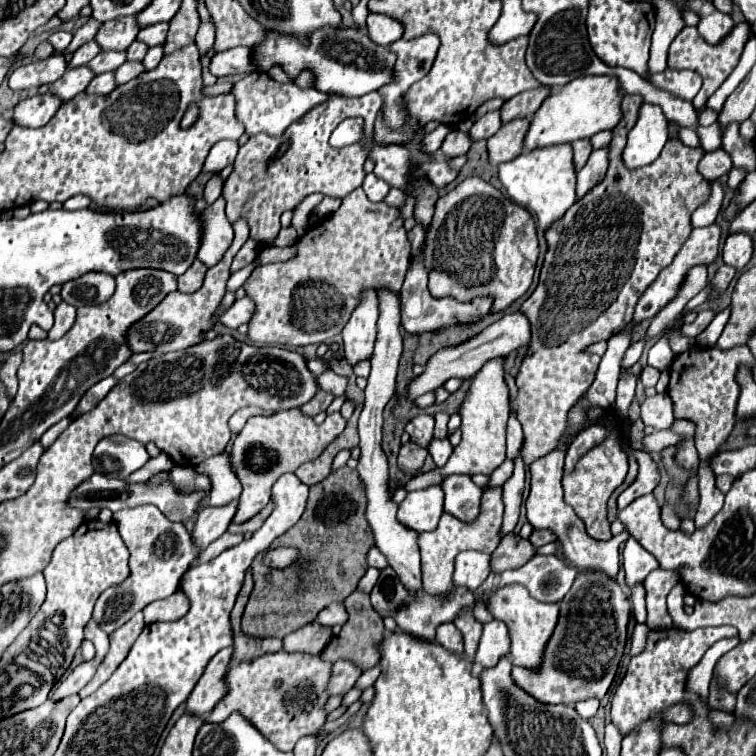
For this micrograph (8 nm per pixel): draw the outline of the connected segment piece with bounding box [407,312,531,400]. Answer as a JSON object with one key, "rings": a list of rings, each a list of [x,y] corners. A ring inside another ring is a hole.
{"rings":[[[521,312],[505,314],[501,320],[493,322],[491,326],[487,326],[477,336],[471,336],[465,342],[461,342],[461,344],[441,348],[437,354],[433,354],[429,358],[429,362],[425,364],[423,374],[415,376],[409,382],[409,386],[407,386],[407,398],[413,400],[413,398],[417,398],[417,396],[421,396],[421,394],[425,394],[429,390],[435,390],[435,388],[443,386],[445,380],[449,380],[449,378],[471,378],[473,372],[477,372],[487,360],[491,360],[495,356],[507,356],[509,352],[517,350],[519,346],[527,346],[529,340],[531,340],[529,320]]]}

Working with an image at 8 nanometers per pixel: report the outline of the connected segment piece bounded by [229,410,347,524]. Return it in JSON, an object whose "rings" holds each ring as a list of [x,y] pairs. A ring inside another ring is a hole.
{"rings":[[[279,410],[269,416],[251,416],[245,428],[233,440],[233,448],[229,454],[231,468],[243,486],[233,522],[243,524],[259,514],[269,504],[271,486],[277,482],[277,478],[287,472],[295,472],[303,462],[315,460],[325,450],[325,446],[343,432],[345,424],[347,422],[341,418],[339,412],[327,416],[321,426],[317,426],[313,418],[303,416],[299,410]]]}

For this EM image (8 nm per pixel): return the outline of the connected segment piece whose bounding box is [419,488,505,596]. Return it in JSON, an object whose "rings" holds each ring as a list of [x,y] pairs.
{"rings":[[[483,488],[481,494],[481,512],[473,522],[463,522],[449,512],[443,512],[437,528],[433,532],[419,534],[419,550],[421,550],[421,572],[423,572],[423,592],[441,596],[453,590],[453,560],[463,550],[479,550],[493,552],[501,540],[501,524],[503,524],[503,488]]]}

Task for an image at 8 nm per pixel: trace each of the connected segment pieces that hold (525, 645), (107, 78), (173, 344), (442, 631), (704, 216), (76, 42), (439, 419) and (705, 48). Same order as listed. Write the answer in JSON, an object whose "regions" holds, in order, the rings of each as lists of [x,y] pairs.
{"regions":[[[[509,584],[505,588],[495,588],[487,600],[487,610],[493,614],[493,618],[503,620],[509,628],[509,636],[511,636],[511,660],[515,666],[525,666],[525,668],[537,668],[541,664],[541,656],[543,656],[543,648],[557,624],[557,616],[559,616],[559,604],[543,604],[535,598],[529,596],[529,592],[519,586],[519,584]]],[[[105,72],[95,76],[95,80],[89,84],[89,88],[85,90],[87,94],[109,94],[115,90],[115,80],[113,80],[113,72]]],[[[240,218],[234,223],[234,240],[229,246],[229,252],[225,252],[225,256],[213,268],[207,270],[203,286],[197,292],[193,292],[193,294],[169,292],[169,296],[165,296],[161,300],[161,304],[157,304],[157,308],[153,308],[153,312],[149,312],[149,316],[143,316],[137,324],[133,324],[133,328],[129,328],[127,344],[129,344],[129,348],[133,348],[133,352],[153,352],[153,350],[171,352],[171,350],[183,350],[183,348],[189,348],[189,346],[201,342],[199,334],[203,330],[211,328],[209,320],[211,320],[215,308],[221,304],[221,298],[225,294],[225,282],[229,278],[229,266],[231,266],[233,256],[249,238],[249,227],[246,224],[244,218]]],[[[449,622],[449,624],[439,624],[437,626],[437,640],[441,646],[445,646],[447,650],[455,652],[455,654],[463,654],[463,638],[461,632]]],[[[717,182],[717,192],[711,192],[709,200],[705,204],[701,204],[695,212],[693,212],[693,228],[701,228],[701,226],[709,226],[715,222],[717,214],[719,214],[719,208],[721,208],[721,202],[723,202],[723,188],[721,184]]],[[[89,18],[89,22],[87,24],[83,24],[77,32],[75,32],[75,36],[73,36],[73,42],[71,42],[71,46],[63,52],[63,54],[69,54],[69,52],[73,52],[75,48],[79,48],[81,44],[85,44],[85,42],[89,42],[89,40],[93,40],[95,38],[95,34],[97,34],[97,30],[99,30],[99,22],[97,20],[93,20],[93,18]]],[[[439,412],[435,414],[435,438],[447,438],[447,422],[449,422],[449,416]]],[[[739,22],[733,26],[733,30],[729,32],[729,36],[721,38],[719,44],[709,44],[705,40],[701,40],[699,32],[695,26],[685,26],[677,38],[673,40],[673,44],[669,46],[669,68],[689,68],[695,70],[703,76],[703,88],[699,90],[699,94],[693,100],[695,108],[703,108],[707,98],[727,80],[727,76],[735,70],[735,66],[739,64],[739,58],[743,54],[745,42],[749,40],[749,24],[747,22]]]]}

